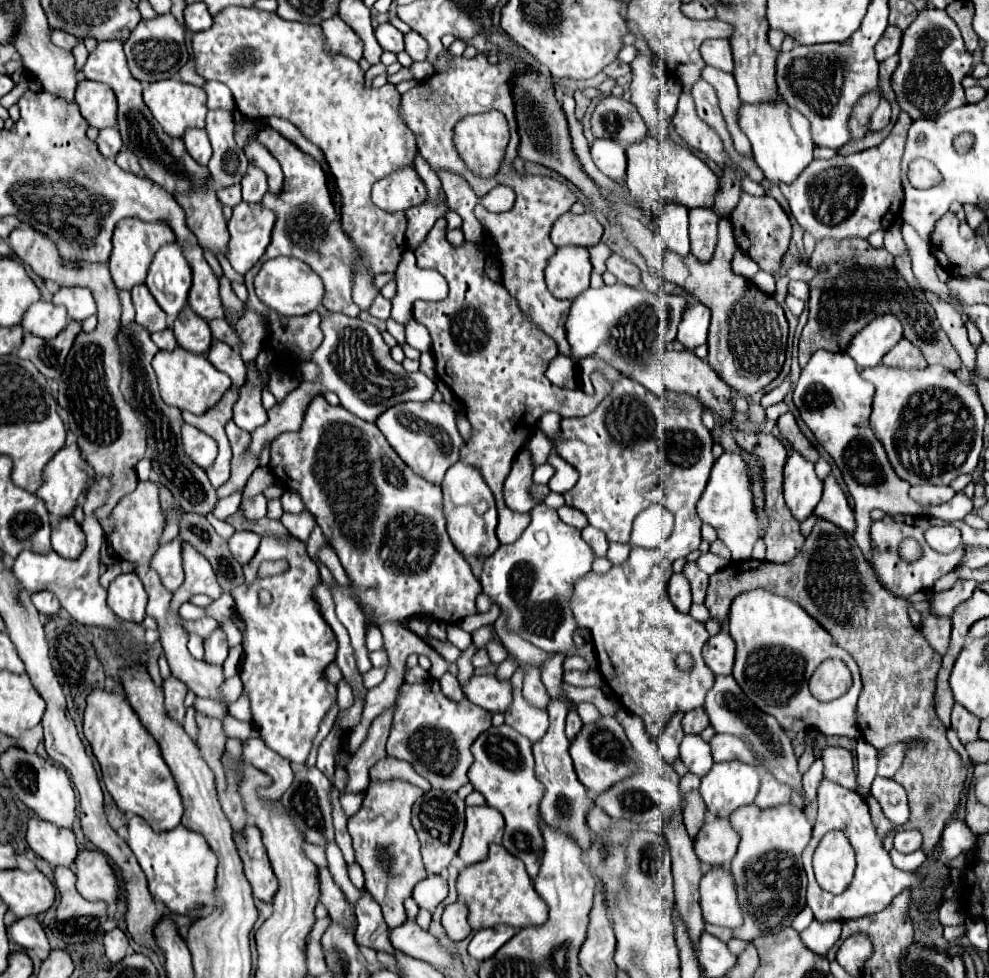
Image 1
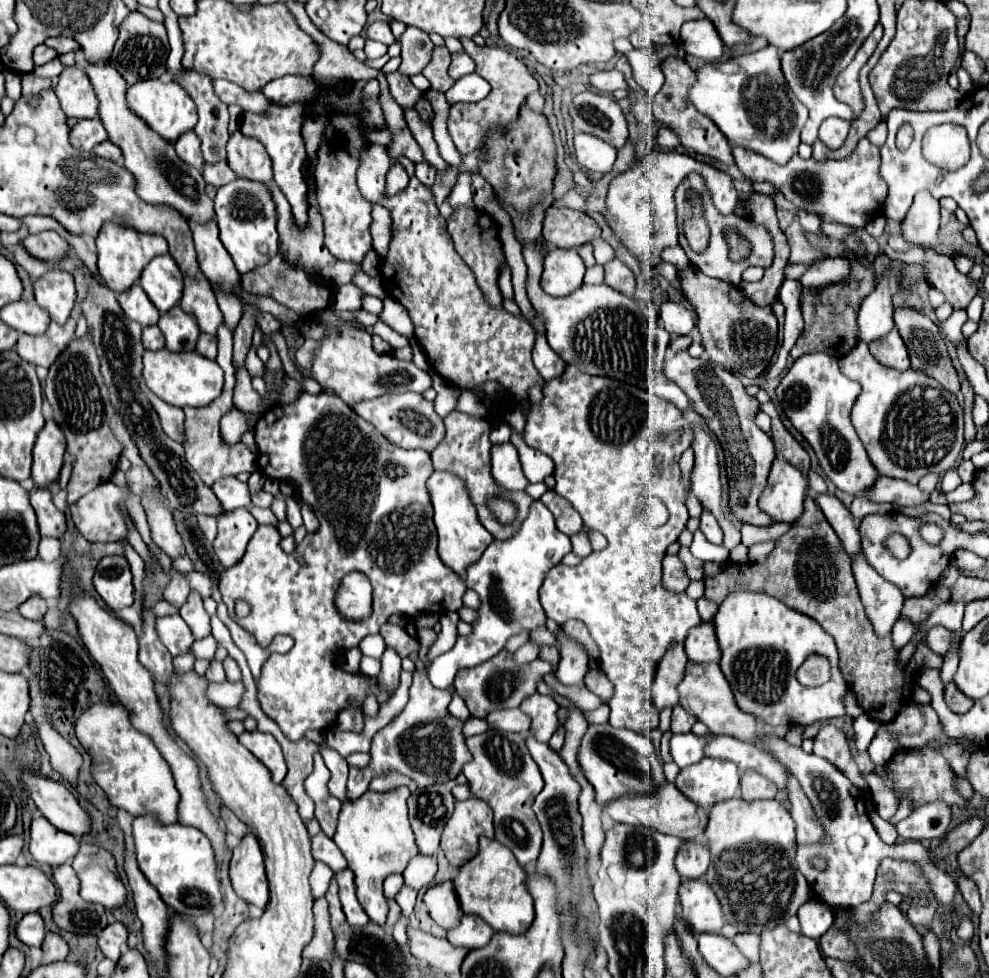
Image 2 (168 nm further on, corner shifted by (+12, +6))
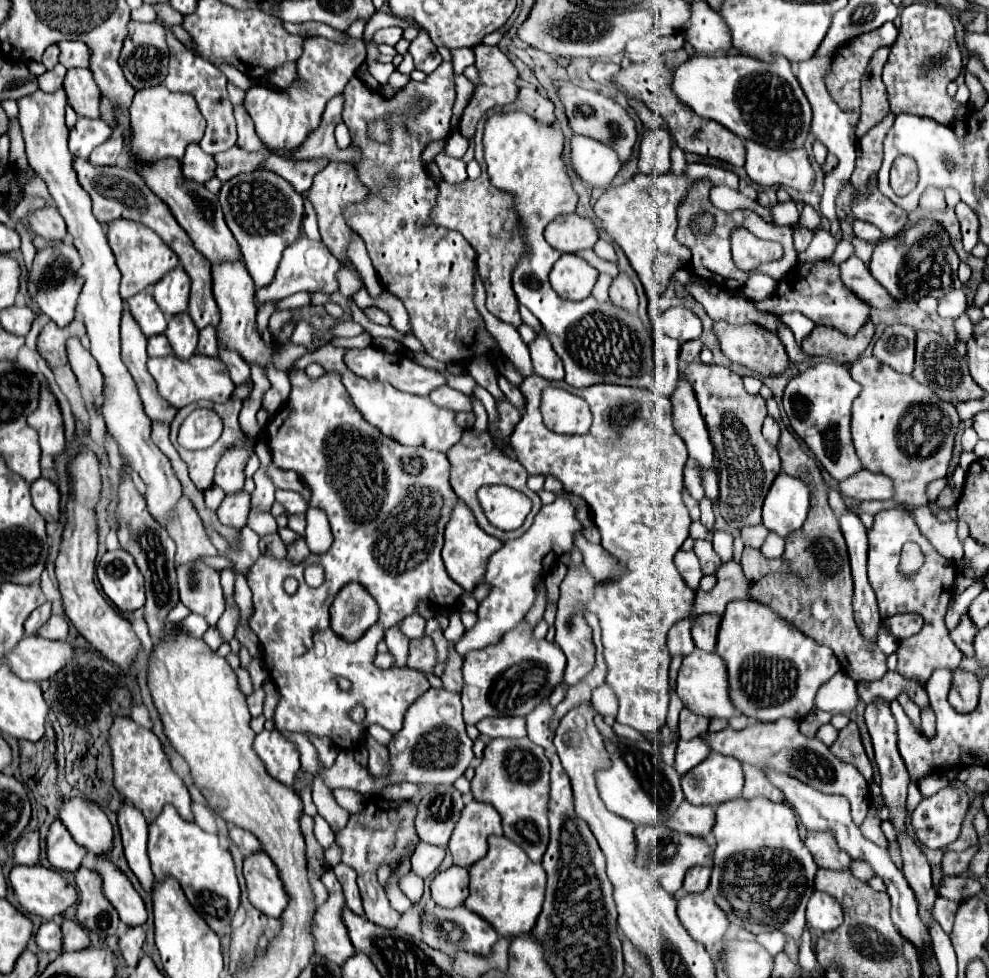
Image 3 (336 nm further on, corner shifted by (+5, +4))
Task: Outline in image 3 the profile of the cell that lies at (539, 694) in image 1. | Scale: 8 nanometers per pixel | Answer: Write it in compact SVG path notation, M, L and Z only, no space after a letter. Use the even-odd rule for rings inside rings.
M543 702L539 704L531 714L525 716L527 720L527 734L529 734L529 740L535 742L537 746L545 748L545 752L555 752L555 746L553 746L553 732L549 730L549 718L553 714L553 708Z

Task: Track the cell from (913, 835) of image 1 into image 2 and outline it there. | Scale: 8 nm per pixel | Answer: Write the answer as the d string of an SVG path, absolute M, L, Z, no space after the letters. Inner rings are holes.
M932 802L916 808L908 818L896 824L900 840L932 840L950 828L952 810L944 802Z

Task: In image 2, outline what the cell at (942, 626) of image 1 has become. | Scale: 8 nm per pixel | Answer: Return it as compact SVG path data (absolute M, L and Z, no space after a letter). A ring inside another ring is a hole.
M934 626L934 628L930 628L930 630L926 632L924 642L926 642L926 646L928 646L932 652L944 656L944 654L948 652L950 644L952 644L952 634L950 634L944 626Z

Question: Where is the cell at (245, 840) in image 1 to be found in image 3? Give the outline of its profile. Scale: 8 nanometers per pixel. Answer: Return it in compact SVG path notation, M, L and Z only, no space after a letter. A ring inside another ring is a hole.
M265 852L247 856L243 864L243 876L247 880L249 902L265 916L279 918L289 902L289 896L273 860Z

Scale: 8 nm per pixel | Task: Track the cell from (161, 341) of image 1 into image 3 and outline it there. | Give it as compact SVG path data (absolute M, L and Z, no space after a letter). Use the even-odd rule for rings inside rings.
M163 334L149 338L147 352L149 352L149 356L169 356L169 354L173 354L173 350L167 342L167 336L163 336Z

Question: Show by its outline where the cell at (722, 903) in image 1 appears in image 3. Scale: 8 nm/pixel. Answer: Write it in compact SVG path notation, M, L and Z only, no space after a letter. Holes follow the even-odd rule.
M685 894L677 904L677 918L691 938L703 946L713 946L723 940L729 926L727 916L713 902L711 894Z

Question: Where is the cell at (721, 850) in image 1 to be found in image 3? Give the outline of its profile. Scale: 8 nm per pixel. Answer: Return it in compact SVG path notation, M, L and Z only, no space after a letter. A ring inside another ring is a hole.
M695 866L687 872L685 880L683 880L683 892L685 894L697 894L697 892L705 892L709 886L709 878L711 878L711 868L705 866Z

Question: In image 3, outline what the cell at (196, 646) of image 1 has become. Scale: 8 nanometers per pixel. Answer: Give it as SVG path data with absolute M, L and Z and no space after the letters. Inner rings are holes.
M189 614L189 616L181 622L181 628L183 628L187 634L191 634L191 636L201 638L209 626L207 626L207 620L205 620L203 616L199 616L199 614Z

